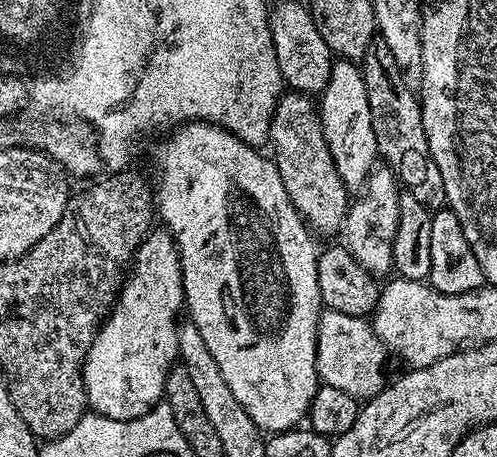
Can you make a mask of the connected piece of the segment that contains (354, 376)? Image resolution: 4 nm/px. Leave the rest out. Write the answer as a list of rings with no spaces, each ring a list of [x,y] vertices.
[[[323,309],[317,328],[317,372],[323,385],[343,390],[359,400],[370,399],[382,392],[386,385],[383,372],[386,356],[387,351],[371,321],[365,317]]]

